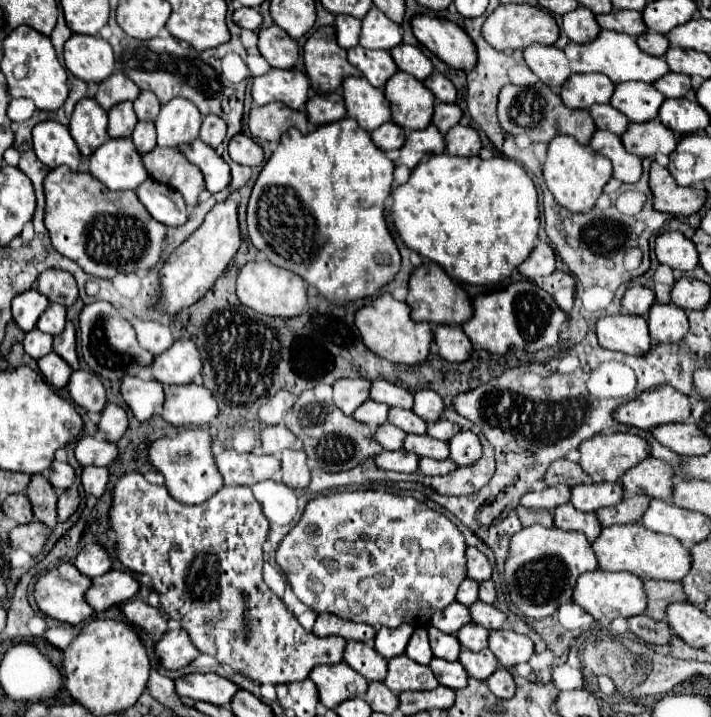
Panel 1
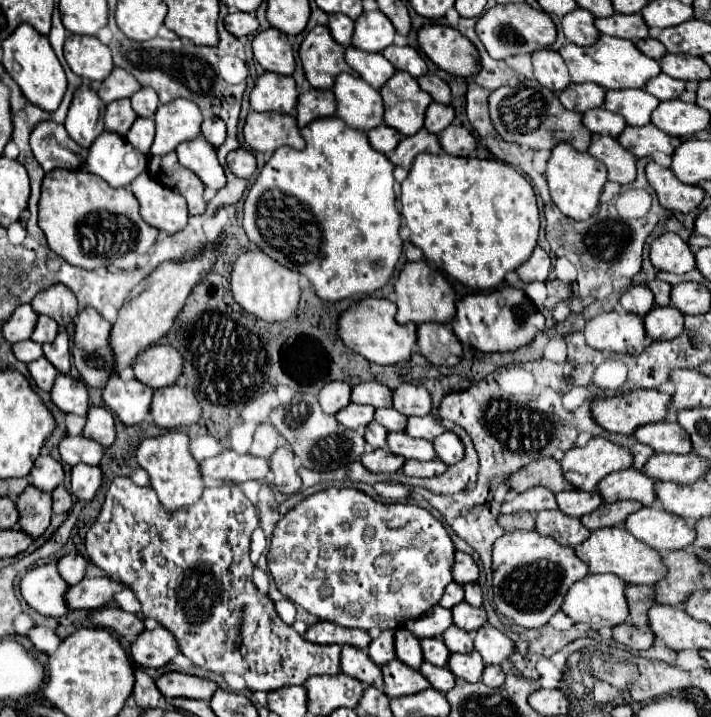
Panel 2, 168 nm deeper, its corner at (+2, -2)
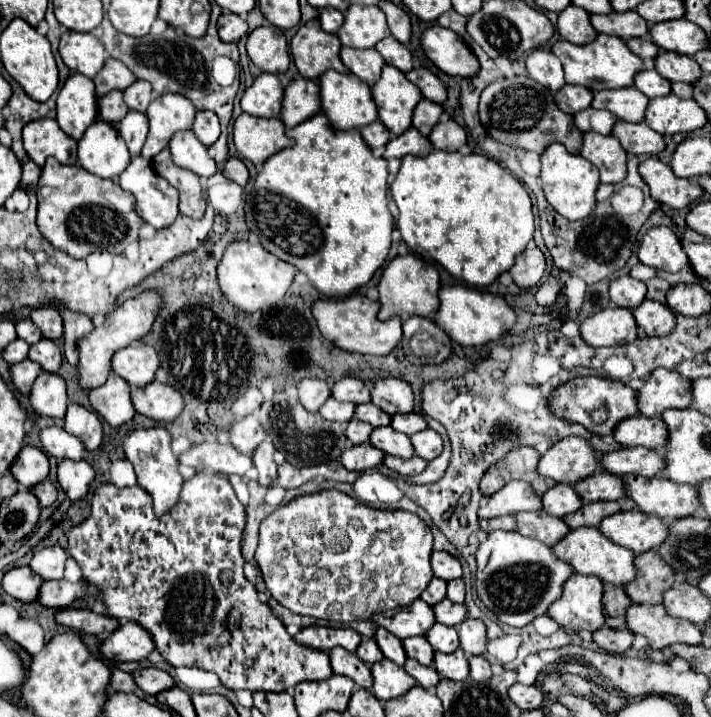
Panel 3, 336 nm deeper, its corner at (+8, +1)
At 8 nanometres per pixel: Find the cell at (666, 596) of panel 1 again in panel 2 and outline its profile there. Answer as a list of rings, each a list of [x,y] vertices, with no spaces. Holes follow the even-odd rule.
[[[627,585],[625,597],[629,605],[629,623],[639,629],[647,629],[647,611],[655,605],[651,585]]]

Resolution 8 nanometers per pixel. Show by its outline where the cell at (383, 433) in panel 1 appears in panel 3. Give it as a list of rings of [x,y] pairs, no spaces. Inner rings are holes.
[[[357,418],[349,420],[347,430],[345,430],[347,438],[349,438],[353,444],[365,444],[365,442],[369,442],[371,432],[373,432],[373,426],[371,426],[371,424],[365,424],[363,420],[357,420]]]

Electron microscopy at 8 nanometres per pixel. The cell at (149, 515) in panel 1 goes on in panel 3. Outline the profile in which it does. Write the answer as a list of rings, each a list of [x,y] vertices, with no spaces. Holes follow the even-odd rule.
[[[199,472],[187,480],[181,500],[161,518],[153,514],[151,496],[141,486],[117,488],[105,482],[95,490],[91,516],[71,528],[67,552],[81,566],[83,578],[101,588],[109,616],[135,620],[149,630],[157,650],[173,666],[197,666],[215,672],[221,684],[231,690],[247,688],[251,692],[283,692],[305,680],[329,678],[333,674],[329,654],[297,644],[243,576],[241,538],[245,518],[245,506],[237,500],[229,480],[219,474]],[[231,614],[239,614],[239,632],[231,632]]]

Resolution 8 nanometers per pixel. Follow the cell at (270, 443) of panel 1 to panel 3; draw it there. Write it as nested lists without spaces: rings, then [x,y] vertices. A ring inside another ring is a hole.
[[[245,416],[243,420],[237,420],[231,430],[231,444],[243,452],[243,454],[253,454],[253,448],[257,448],[261,440],[261,422],[257,416]]]

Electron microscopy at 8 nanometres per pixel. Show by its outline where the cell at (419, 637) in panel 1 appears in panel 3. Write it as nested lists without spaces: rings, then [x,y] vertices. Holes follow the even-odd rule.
[[[379,626],[379,628],[377,628],[377,634],[375,634],[375,640],[377,640],[381,652],[385,654],[385,658],[393,660],[393,662],[399,664],[399,666],[405,664],[407,656],[405,656],[405,648],[403,648],[403,640],[401,640],[401,638],[389,634],[385,628]]]

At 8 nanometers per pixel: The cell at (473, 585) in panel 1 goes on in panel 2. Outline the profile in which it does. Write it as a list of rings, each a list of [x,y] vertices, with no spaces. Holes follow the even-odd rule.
[[[451,581],[451,583],[445,587],[445,593],[443,593],[443,597],[439,599],[439,605],[445,607],[445,609],[451,609],[451,607],[455,607],[455,605],[461,603],[461,601],[463,601],[463,587],[461,587],[459,583]]]

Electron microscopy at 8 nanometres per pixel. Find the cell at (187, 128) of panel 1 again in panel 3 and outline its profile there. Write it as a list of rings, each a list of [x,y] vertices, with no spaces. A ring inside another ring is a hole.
[[[165,94],[153,100],[147,108],[149,116],[149,134],[147,142],[141,150],[141,156],[153,158],[157,152],[161,152],[175,132],[189,130],[195,120],[195,106],[185,100],[185,96],[173,96]]]

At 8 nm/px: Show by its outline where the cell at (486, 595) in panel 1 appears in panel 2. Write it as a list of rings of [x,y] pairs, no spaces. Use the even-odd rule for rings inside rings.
[[[467,583],[463,589],[465,589],[465,601],[467,601],[469,605],[473,605],[473,607],[481,607],[483,595],[481,595],[479,583]]]

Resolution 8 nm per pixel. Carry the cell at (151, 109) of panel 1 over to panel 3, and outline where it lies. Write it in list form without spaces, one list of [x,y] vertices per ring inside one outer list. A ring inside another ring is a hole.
[[[137,80],[137,82],[131,84],[123,94],[125,94],[125,104],[127,104],[131,110],[137,110],[137,112],[145,112],[147,106],[151,104],[151,100],[153,100],[151,84],[145,82],[145,80]]]

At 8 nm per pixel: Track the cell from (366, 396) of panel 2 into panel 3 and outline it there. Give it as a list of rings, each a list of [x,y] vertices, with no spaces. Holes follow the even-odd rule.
[[[343,378],[331,386],[331,396],[341,402],[365,404],[371,400],[371,390],[363,380],[357,378]]]

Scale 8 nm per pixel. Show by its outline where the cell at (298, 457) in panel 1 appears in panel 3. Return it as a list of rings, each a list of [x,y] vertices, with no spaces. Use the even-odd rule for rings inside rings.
[[[261,442],[253,454],[253,464],[259,470],[259,484],[271,486],[277,480],[277,464],[273,460],[275,446],[273,442]]]

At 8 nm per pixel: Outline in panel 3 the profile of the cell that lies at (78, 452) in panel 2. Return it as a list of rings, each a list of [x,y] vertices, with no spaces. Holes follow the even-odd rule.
[[[51,426],[51,428],[43,428],[41,430],[41,444],[43,450],[49,456],[55,456],[57,460],[83,460],[87,454],[87,448],[81,444],[81,440],[77,440],[75,436],[71,436],[69,432],[65,432],[59,426]]]

